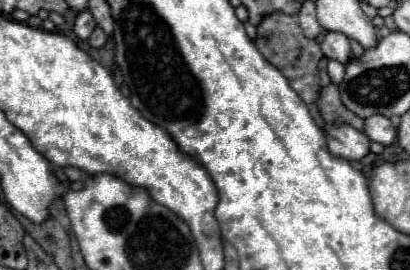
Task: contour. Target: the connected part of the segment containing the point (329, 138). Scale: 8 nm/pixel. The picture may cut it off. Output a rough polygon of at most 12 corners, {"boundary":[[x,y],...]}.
{"boundary":[[328,124],[330,152],[360,160],[370,152],[368,136],[350,124]]}

